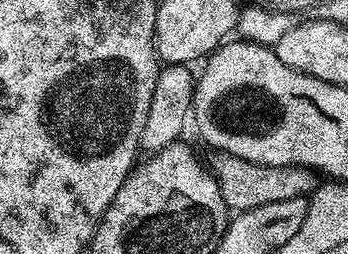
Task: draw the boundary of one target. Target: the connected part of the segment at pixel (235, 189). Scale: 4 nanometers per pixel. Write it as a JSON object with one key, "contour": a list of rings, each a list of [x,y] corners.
{"contour":[[[221,149],[209,152],[206,168],[218,183],[218,191],[222,191],[222,199],[229,210],[245,213],[254,207],[263,207],[266,203],[283,203],[286,199],[307,198],[318,184],[318,177],[313,170],[302,169],[297,165],[290,167],[270,167],[262,163],[250,163],[250,159],[242,159],[238,155],[230,155]]]}

